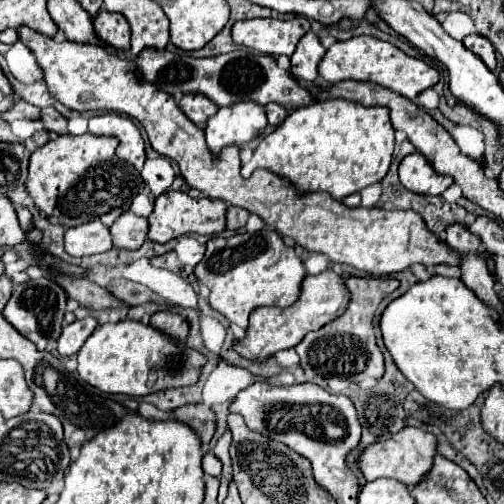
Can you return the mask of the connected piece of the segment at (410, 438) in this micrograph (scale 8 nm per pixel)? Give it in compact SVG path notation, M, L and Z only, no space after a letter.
M404 427L390 439L370 445L360 457L360 469L368 481L374 481L380 477L392 477L392 479L404 481L406 485L414 487L432 469L432 461L434 461L436 453L438 451L436 451L436 435L434 433L422 431L418 427Z

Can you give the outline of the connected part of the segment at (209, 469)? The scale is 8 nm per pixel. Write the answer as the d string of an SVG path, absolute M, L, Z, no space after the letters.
M210 451L204 455L202 467L204 467L204 473L206 475L212 475L212 477L218 477L220 475L220 469L222 469L222 465L216 461L216 457Z

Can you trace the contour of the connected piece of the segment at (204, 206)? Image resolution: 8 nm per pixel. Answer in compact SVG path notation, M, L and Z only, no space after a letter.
M166 191L160 197L156 197L156 207L154 213L148 217L150 223L150 231L148 231L148 239L156 241L156 243L168 243L170 239L176 239L180 235L218 235L224 231L224 227L228 227L230 231L238 231L240 227L246 225L248 221L248 211L240 209L240 207L232 207L228 205L228 213L226 213L226 203L224 201L216 201L216 199L192 199L188 193L184 191Z

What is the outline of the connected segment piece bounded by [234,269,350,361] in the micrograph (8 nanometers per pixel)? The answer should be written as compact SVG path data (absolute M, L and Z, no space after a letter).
M326 269L318 275L306 275L304 281L302 281L300 297L294 305L290 305L286 309L258 307L258 309L252 311L250 325L248 325L248 331L246 331L246 339L236 341L234 349L248 359L264 361L270 355L274 355L276 351L296 347L306 333L318 331L326 323L340 317L348 309L348 303L350 303L350 291L348 291L348 287L344 285L344 279L338 273L334 273L332 269Z

